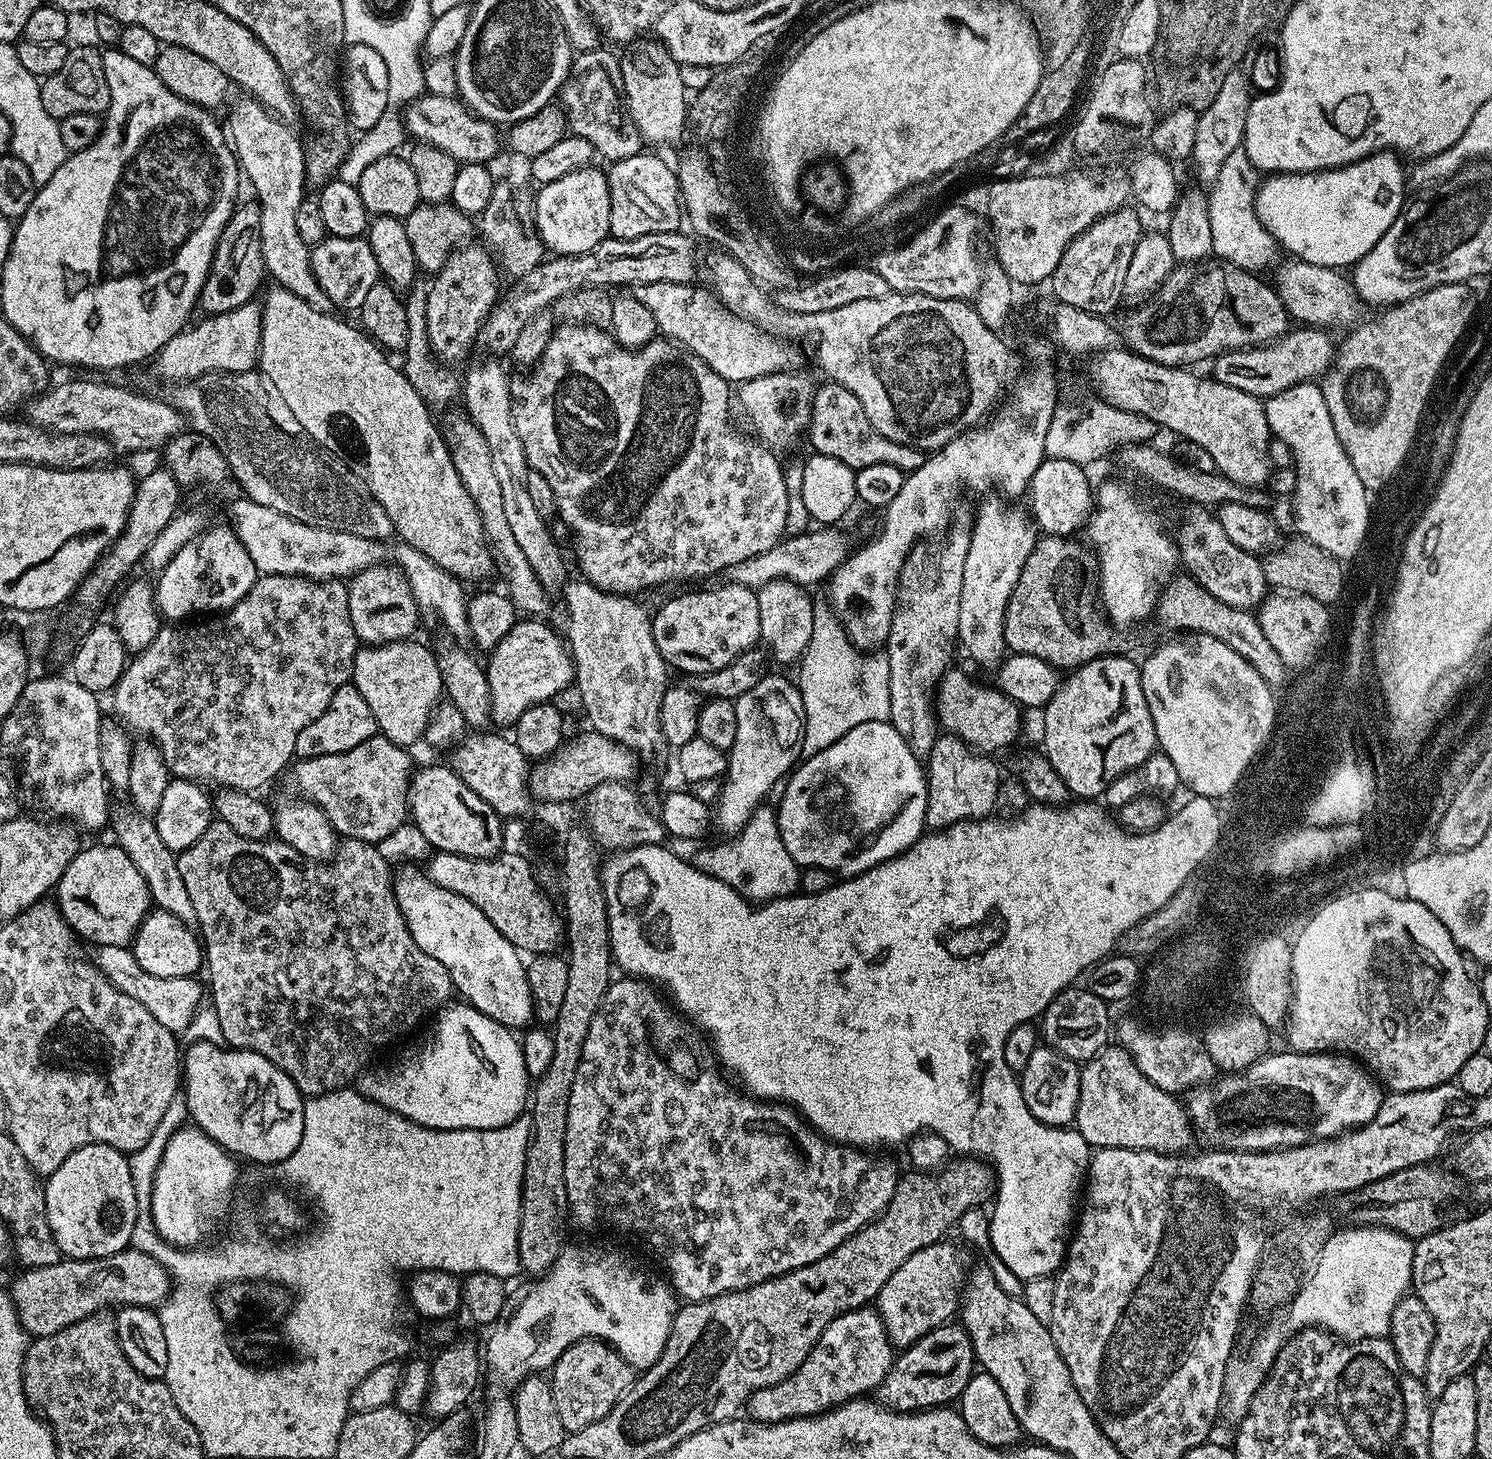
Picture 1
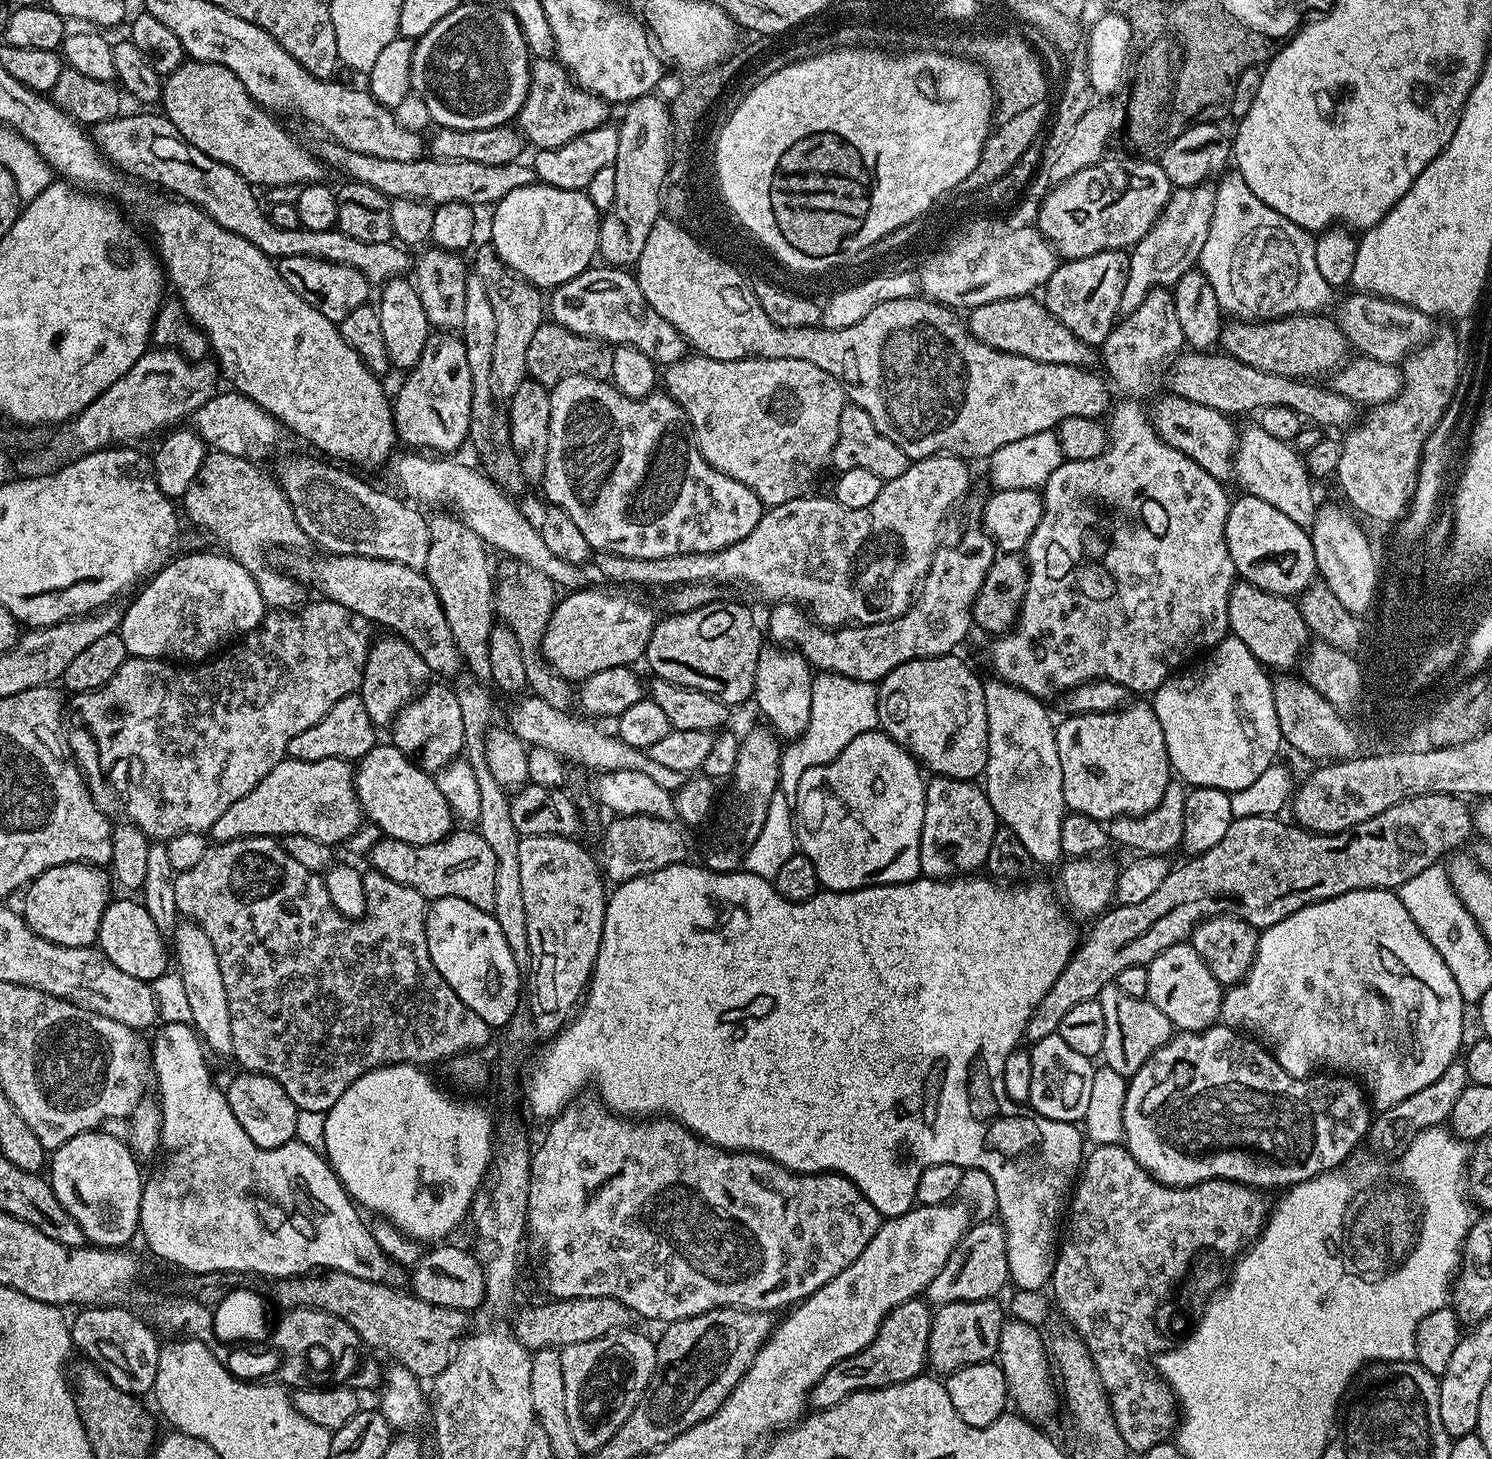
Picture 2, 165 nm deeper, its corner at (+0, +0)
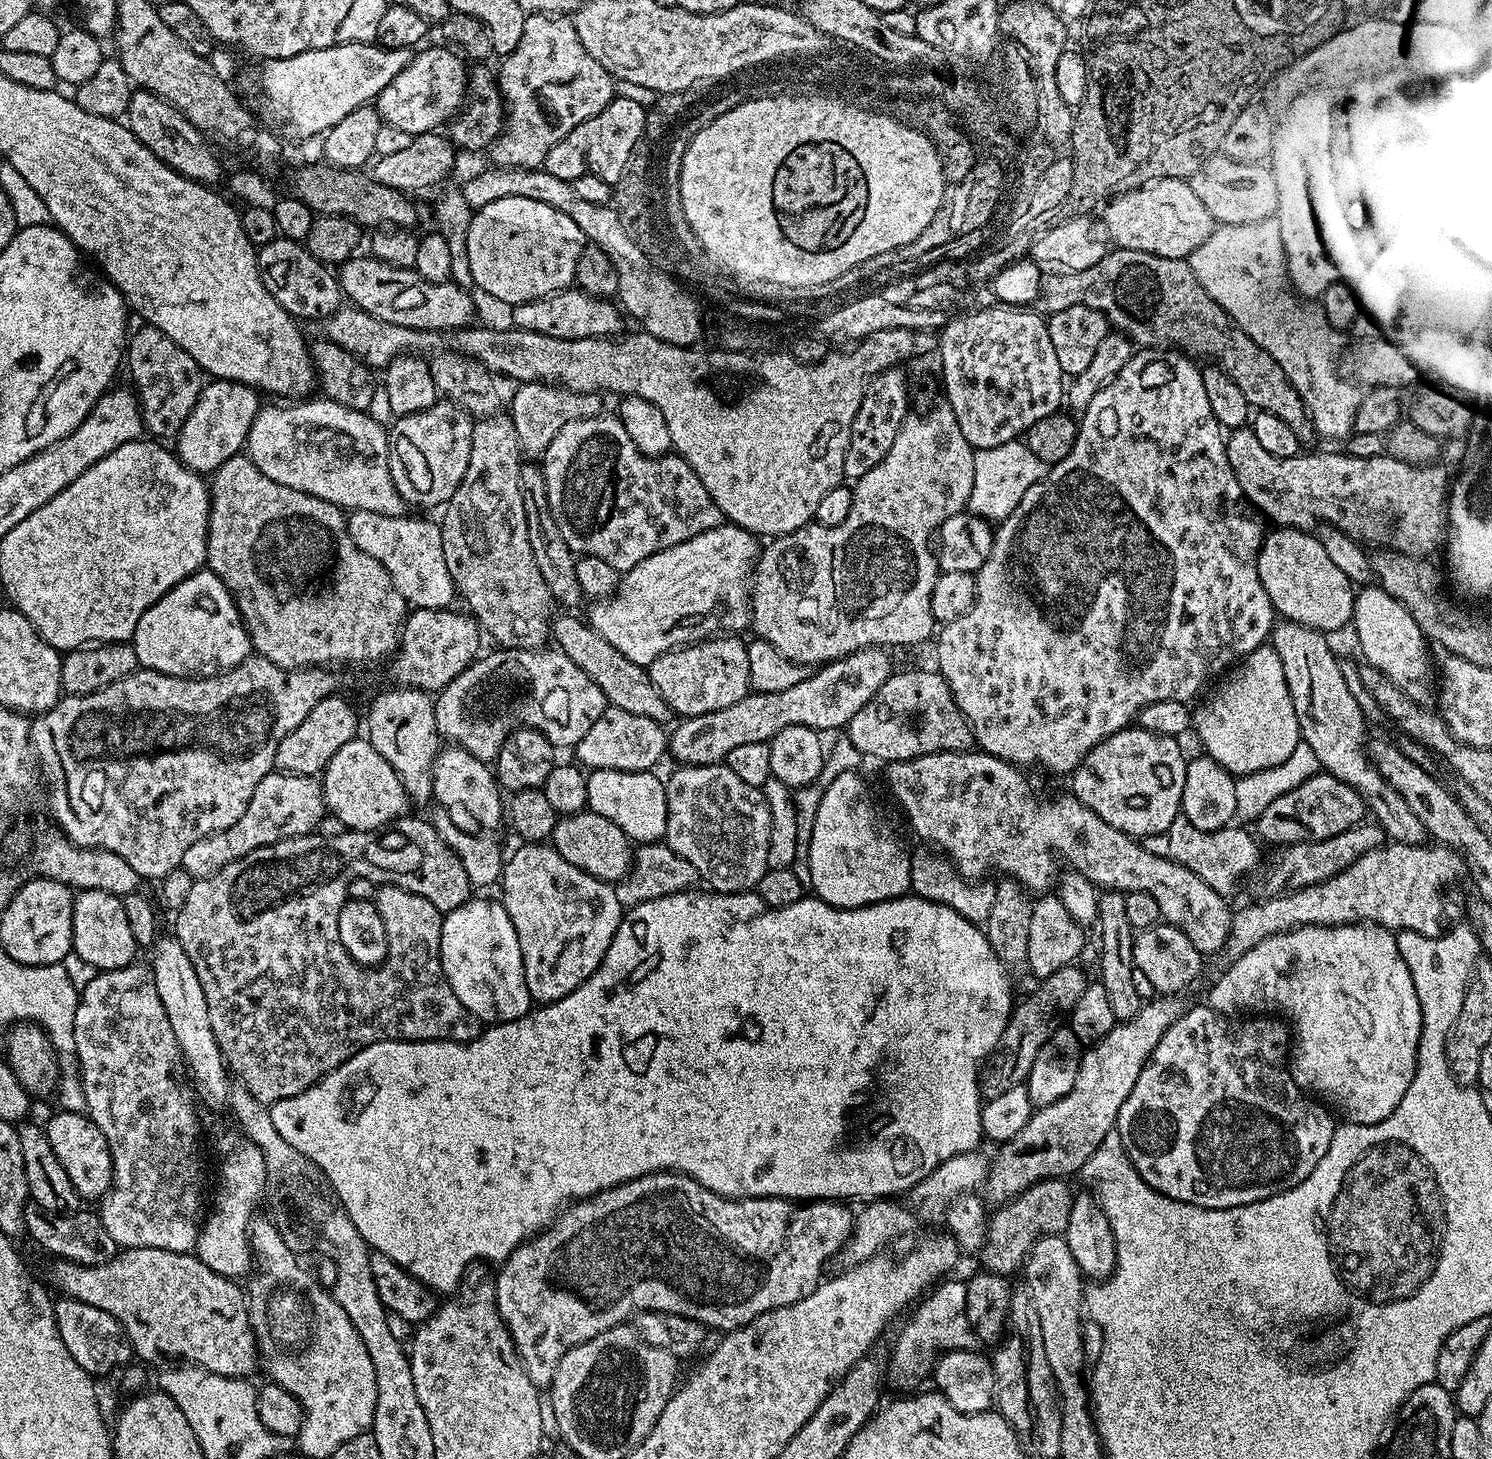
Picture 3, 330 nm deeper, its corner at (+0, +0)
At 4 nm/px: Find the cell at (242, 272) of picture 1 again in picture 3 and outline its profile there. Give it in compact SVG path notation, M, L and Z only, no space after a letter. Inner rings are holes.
M144 324L135 332L136 329L126 340L126 368L128 364L136 396L140 399L138 407L144 417L145 429L153 432L151 435L156 438L175 437L190 410L194 410L194 402L198 402L206 383L205 373L182 346L166 338L166 334L152 324Z

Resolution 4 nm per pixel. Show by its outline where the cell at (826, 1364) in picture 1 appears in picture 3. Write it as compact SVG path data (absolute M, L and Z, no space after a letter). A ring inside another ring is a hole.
M950 1279L937 1283L915 1305L917 1308L912 1321L897 1334L892 1344L892 1353L888 1356L888 1364L886 1360L886 1380L889 1385L892 1383L896 1388L908 1388L904 1390L919 1389L919 1384L927 1376L929 1379L933 1375L937 1360L945 1352L963 1352L977 1347L976 1331L968 1318L966 1283L963 1279Z

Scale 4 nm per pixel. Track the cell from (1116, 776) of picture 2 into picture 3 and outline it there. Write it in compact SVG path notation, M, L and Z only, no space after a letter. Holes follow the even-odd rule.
M1139 726L1123 728L1121 732L1115 732L1110 738L1094 746L1094 750L1086 753L1084 761L1070 773L1071 795L1094 810L1098 818L1130 837L1143 838L1158 834L1166 830L1166 826L1170 826L1170 822L1174 822L1174 818L1182 812L1182 786L1186 786L1188 760L1180 749L1180 742L1175 736L1163 736Z

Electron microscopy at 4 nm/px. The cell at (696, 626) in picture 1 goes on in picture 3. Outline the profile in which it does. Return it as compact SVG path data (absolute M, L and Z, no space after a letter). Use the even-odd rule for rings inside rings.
M720 634L710 640L701 640L698 644L689 644L674 652L662 654L653 663L647 665L650 682L666 698L677 717L687 718L698 714L710 714L710 710L722 710L722 706L734 706L738 698L747 696L750 691L750 661L746 659L748 645L732 634Z

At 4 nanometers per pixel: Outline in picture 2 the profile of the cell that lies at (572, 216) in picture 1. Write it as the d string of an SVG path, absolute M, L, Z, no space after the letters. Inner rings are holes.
M537 182L510 190L491 212L492 249L506 267L541 290L578 278L597 259L602 212L590 202L587 191L562 190Z

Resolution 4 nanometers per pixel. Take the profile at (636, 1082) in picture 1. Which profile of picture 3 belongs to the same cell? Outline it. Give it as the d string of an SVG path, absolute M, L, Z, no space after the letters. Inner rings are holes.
M671 1170L651 1172L645 1176L627 1180L625 1184L607 1188L605 1192L587 1196L585 1200L569 1203L544 1231L537 1232L532 1239L519 1244L508 1255L507 1260L499 1265L500 1273L498 1271L495 1273L496 1308L500 1311L500 1317L504 1319L504 1324L508 1327L508 1332L511 1333L512 1340L516 1343L516 1350L520 1354L520 1361L524 1363L524 1369L528 1371L530 1378L536 1383L536 1387L544 1390L551 1385L558 1362L562 1358L562 1354L566 1354L566 1350L570 1350L575 1344L586 1342L606 1330L623 1325L633 1314L669 1312L697 1320L708 1330L721 1328L721 1333L727 1334L736 1331L742 1325L750 1323L754 1318L758 1318L770 1310L790 1306L794 1302L806 1298L806 1294L810 1294L815 1290L816 1285L821 1283L822 1277L825 1275L824 1263L835 1252L837 1255L843 1249L844 1243L852 1236L854 1212L848 1207L847 1203L834 1200L797 1202L783 1200L777 1196L748 1196L745 1200L731 1200L729 1196L714 1194L694 1178L684 1176L680 1172Z

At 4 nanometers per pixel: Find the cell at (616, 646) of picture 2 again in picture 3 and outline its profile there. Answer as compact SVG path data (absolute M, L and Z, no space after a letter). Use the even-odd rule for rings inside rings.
M721 522L714 530L706 530L686 542L678 542L678 546L642 558L638 566L621 575L620 584L611 596L591 605L586 623L615 650L643 666L653 664L667 652L713 639L717 633L740 634L750 624L750 581L757 555L757 537L737 524Z

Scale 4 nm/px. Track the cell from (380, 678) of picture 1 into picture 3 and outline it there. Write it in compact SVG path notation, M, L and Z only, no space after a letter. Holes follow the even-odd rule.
M444 746L437 752L432 767L432 795L435 803L444 808L446 814L450 814L450 818L467 832L495 833L494 830L499 826L500 820L502 824L506 816L506 804L503 799L500 801L502 789L496 782L495 771L485 761L474 758L465 748L459 746Z

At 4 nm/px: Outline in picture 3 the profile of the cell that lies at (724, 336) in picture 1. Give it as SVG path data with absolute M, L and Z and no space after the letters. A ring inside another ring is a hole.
M569 286L562 292L553 292L550 296L515 305L511 309L511 323L522 330L532 330L538 334L546 334L550 338L612 338L621 331L620 316L622 317L621 309L612 303L611 299L590 296L575 286Z

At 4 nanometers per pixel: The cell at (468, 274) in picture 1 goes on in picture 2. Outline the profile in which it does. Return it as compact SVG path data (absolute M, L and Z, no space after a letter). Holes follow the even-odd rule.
M433 331L422 346L422 358L405 376L392 409L397 437L412 450L433 448L436 454L455 453L452 451L469 439L472 426L472 375L463 340L455 331Z

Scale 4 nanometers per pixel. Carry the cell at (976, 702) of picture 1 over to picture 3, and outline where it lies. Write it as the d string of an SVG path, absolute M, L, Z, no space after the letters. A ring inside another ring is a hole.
M895 671L892 677L885 682L878 694L850 722L846 725L846 738L855 746L861 757L873 756L883 762L895 762L898 760L913 760L926 754L935 752L966 752L973 747L972 731L958 706L954 702L954 694L950 686L945 682L939 671L932 672L900 672Z

